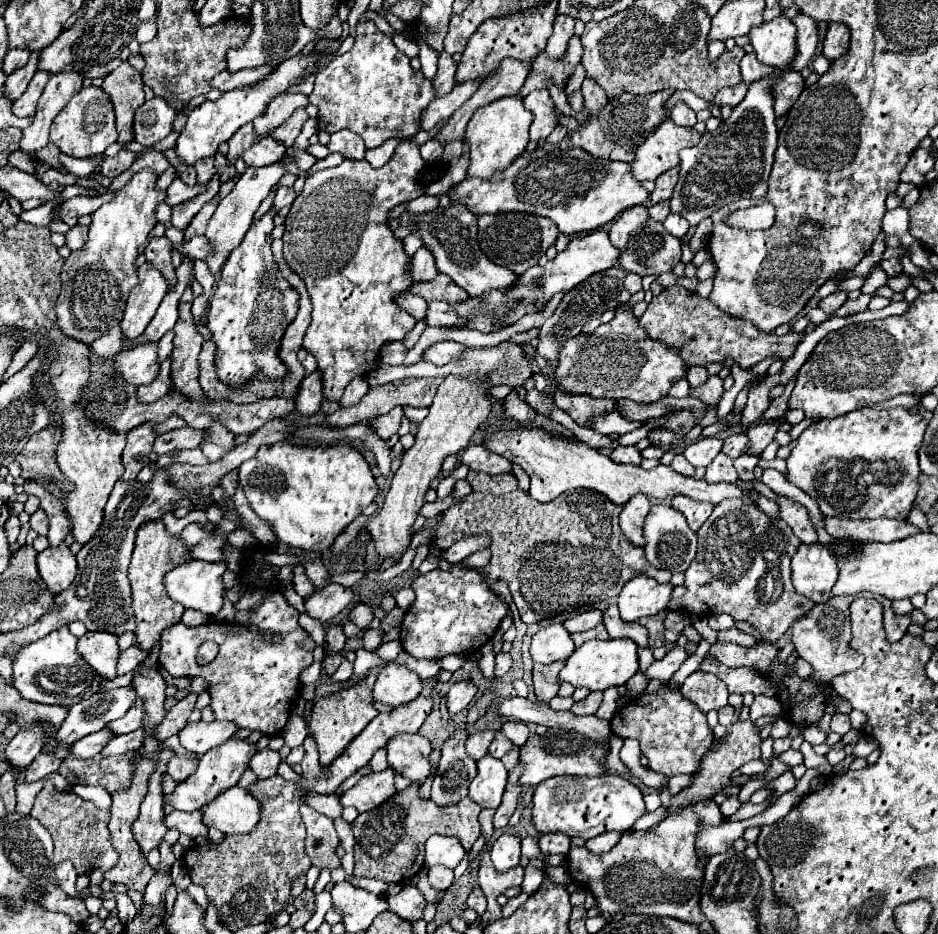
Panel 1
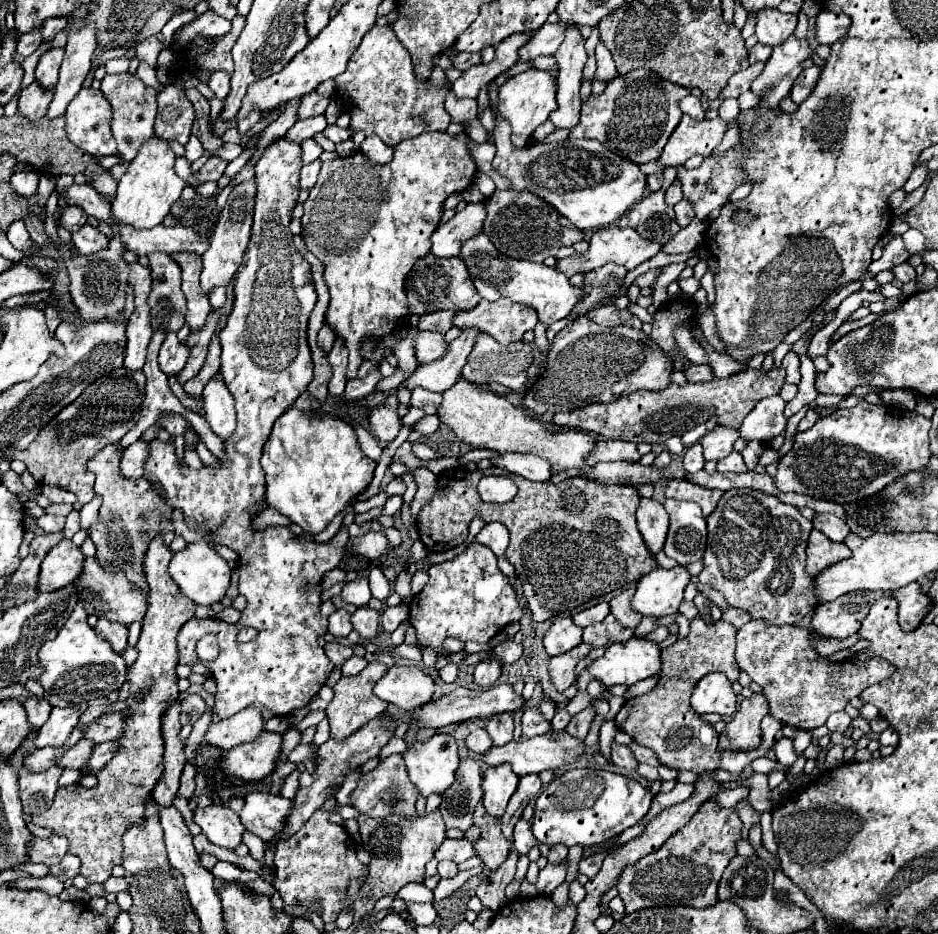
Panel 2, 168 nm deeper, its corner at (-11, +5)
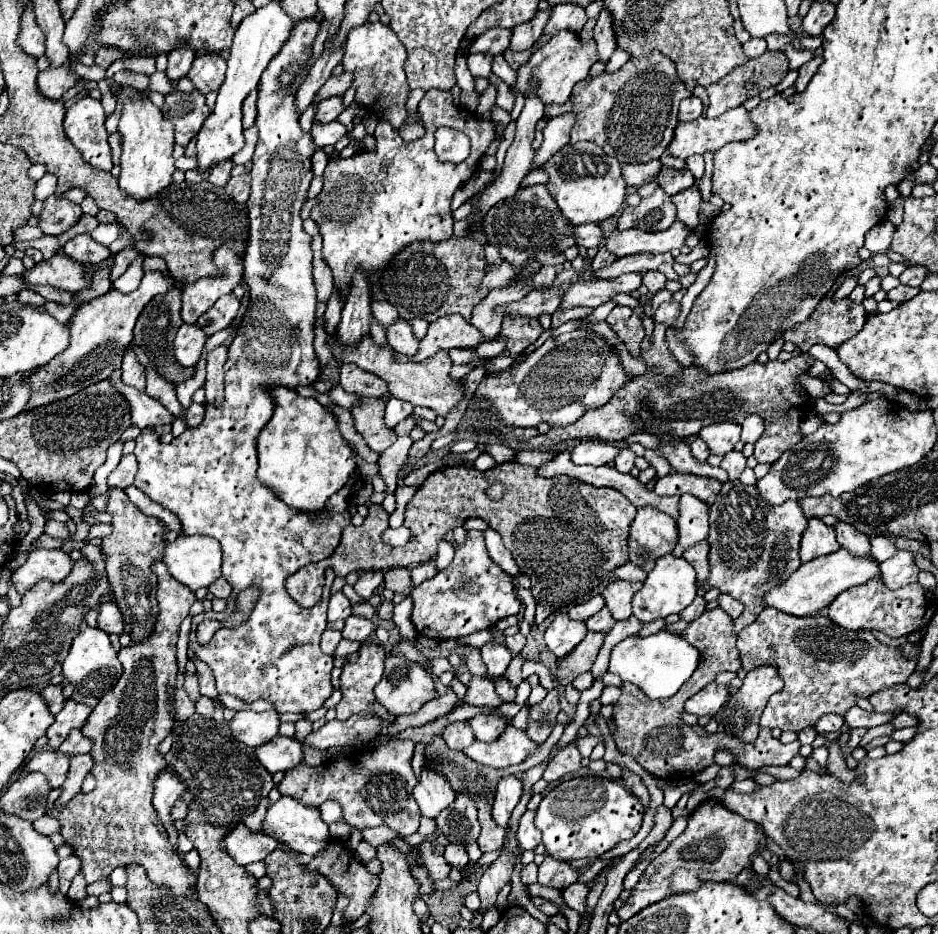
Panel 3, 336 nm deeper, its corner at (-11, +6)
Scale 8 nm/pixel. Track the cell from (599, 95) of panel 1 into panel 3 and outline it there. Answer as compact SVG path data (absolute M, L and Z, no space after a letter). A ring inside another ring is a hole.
M606 9L600 11L598 23L594 27L594 39L598 45L600 61L608 61L616 49L616 37L612 33L612 17L610 17L610 13L606 13Z

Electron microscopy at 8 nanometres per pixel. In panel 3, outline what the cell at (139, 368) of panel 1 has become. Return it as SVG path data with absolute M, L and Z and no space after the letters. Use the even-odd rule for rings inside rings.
M182 325L174 337L176 361L184 367L194 367L202 355L208 335L198 325Z

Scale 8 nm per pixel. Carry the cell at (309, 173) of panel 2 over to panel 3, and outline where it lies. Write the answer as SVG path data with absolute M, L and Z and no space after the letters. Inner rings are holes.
M316 149L314 157L312 157L312 171L314 171L314 175L322 175L324 169L326 169L326 163L328 163L328 153L324 149Z

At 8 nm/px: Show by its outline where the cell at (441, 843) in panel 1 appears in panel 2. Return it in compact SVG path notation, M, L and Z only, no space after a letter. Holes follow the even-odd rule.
M446 838L440 848L436 850L436 860L454 860L456 864L472 858L476 852L474 852L474 844L466 838L460 838L460 840L454 840L454 838Z

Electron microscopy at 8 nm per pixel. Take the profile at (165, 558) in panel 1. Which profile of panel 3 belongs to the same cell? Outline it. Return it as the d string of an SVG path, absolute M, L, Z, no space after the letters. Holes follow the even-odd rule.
M156 561L152 565L152 571L158 575L158 607L160 615L156 621L154 633L142 641L134 643L128 649L120 649L118 659L124 667L124 673L120 681L104 695L100 697L98 705L94 707L88 723L82 727L82 733L92 739L92 759L94 759L94 769L92 775L96 779L96 787L90 793L78 793L60 813L58 809L50 809L48 815L56 817L62 825L62 835L64 839L76 847L76 855L82 861L82 873L86 877L86 883L98 881L98 879L108 879L110 873L116 867L128 867L130 863L142 865L150 877L152 883L164 885L170 889L172 897L184 897L188 901L198 901L196 895L196 873L184 863L184 859L172 849L168 841L168 833L164 825L160 825L160 819L156 817L156 809L152 805L152 791L154 791L154 779L158 773L166 767L166 761L160 753L156 753L158 743L170 733L172 729L172 699L168 697L170 689L176 685L176 639L178 639L178 629L184 617L188 615L190 605L196 601L194 593L178 583L174 577L170 577L166 565L162 561Z

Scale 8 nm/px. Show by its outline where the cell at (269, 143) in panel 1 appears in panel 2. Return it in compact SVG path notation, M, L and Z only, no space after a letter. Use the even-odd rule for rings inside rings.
M316 116L316 118L306 118L306 120L298 120L292 130L288 130L288 134L284 138L288 138L288 142L296 142L302 144L304 140L312 138L316 132L322 132L326 128L326 118L324 116Z

